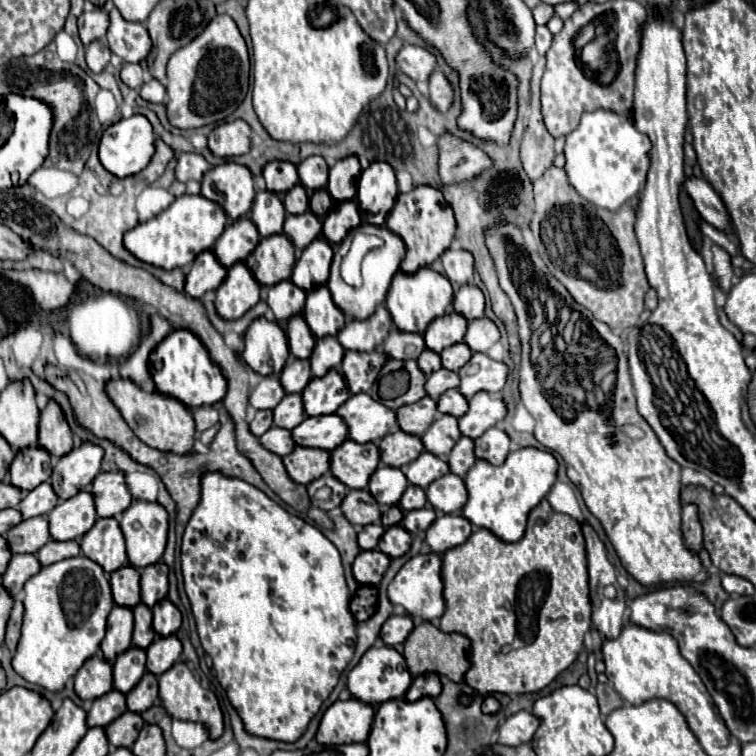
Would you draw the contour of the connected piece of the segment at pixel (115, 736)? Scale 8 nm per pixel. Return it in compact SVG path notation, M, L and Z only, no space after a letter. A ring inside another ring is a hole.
M125 711L119 719L115 719L113 723L109 723L105 727L105 733L107 733L107 739L113 747L131 747L139 735L139 729L143 727L143 719L141 715L137 713L131 713L131 711Z

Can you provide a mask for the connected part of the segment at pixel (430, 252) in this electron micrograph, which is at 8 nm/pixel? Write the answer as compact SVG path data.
M421 185L411 189L409 193L401 193L399 199L395 199L395 207L387 215L385 221L387 229L391 229L395 235L399 235L405 243L405 259L401 261L403 273L415 273L421 267L429 267L435 259L443 255L443 251L451 245L455 237L455 217L451 207L445 203L439 189Z

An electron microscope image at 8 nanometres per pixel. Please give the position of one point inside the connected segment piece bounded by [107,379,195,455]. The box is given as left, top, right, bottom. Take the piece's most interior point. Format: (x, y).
(161, 422)

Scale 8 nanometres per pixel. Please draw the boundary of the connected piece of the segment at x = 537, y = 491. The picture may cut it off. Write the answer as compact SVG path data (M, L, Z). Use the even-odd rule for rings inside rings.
M525 447L509 453L505 463L499 467L477 459L463 479L469 493L469 499L463 507L463 517L477 527L489 529L501 541L515 543L525 533L529 511L549 493L555 479L557 479L555 457L549 451L541 451L535 447Z

